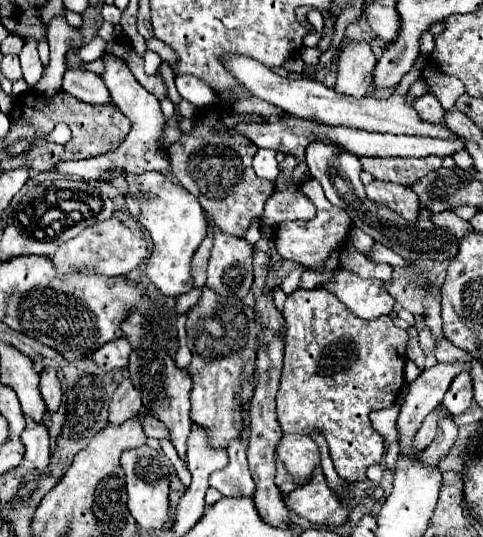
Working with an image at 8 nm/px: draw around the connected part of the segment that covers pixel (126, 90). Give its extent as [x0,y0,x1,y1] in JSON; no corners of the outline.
[54,54,170,182]

